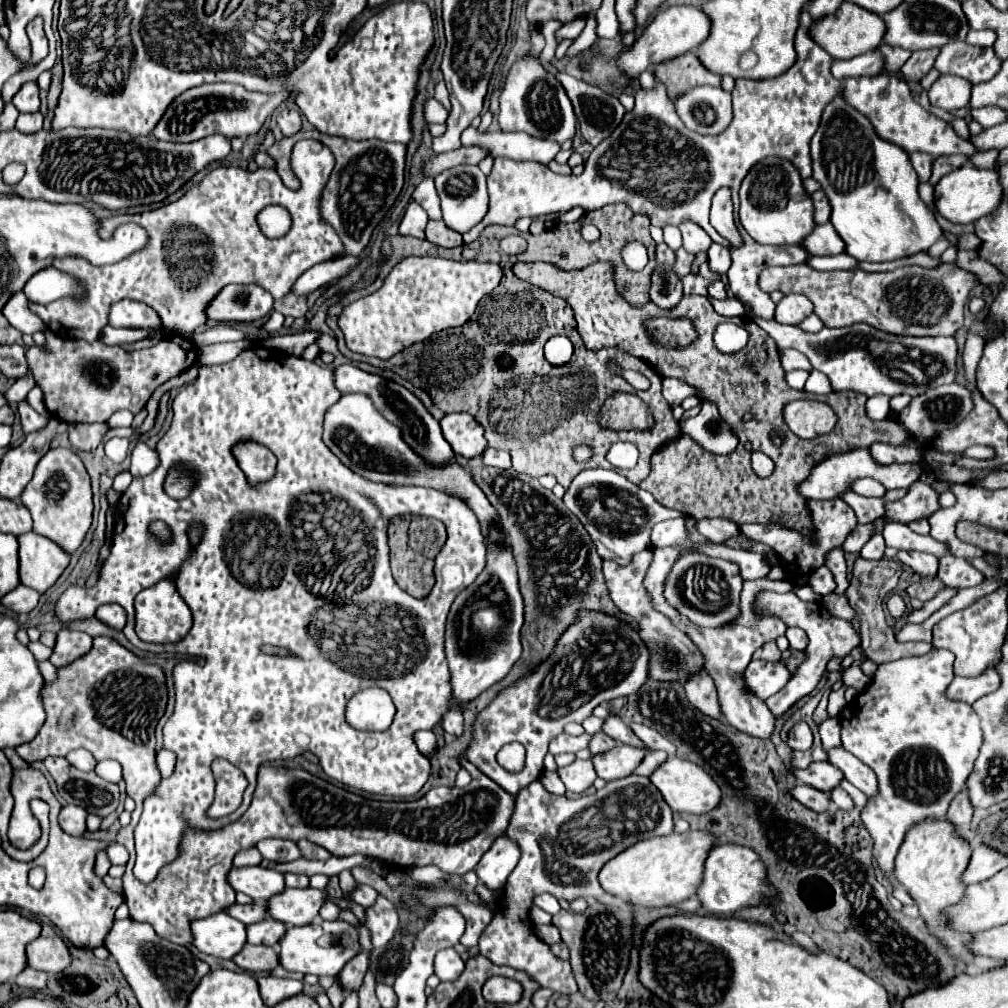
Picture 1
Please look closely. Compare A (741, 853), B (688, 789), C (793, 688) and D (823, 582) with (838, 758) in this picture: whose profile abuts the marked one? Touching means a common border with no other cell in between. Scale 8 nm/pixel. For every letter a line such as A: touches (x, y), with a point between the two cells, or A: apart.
A: apart
B: apart
C: apart
D: apart

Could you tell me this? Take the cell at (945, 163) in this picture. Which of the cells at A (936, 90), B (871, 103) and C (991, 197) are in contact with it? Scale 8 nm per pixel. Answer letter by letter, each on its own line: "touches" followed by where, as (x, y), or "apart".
A: apart
B: touches (953, 154)
C: touches (950, 172)

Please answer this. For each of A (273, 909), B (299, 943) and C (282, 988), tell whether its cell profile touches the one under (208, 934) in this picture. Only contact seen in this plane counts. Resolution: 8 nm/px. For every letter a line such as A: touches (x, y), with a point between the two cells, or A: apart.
A: apart
B: apart
C: apart

